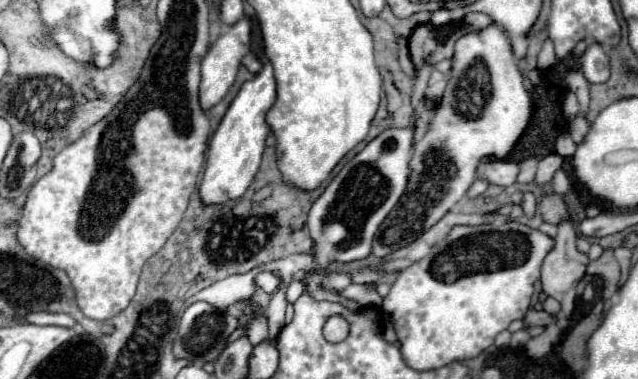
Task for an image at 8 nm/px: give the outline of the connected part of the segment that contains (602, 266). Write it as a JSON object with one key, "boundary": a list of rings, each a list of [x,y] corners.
{"boundary":[[[605,249],[603,255],[595,261],[589,261],[587,273],[591,275],[601,275],[603,277],[603,295],[607,299],[611,299],[619,289],[617,289],[617,281],[619,281],[619,263],[613,255],[613,249]]]}

